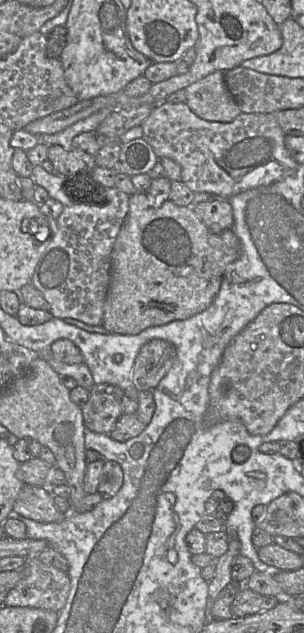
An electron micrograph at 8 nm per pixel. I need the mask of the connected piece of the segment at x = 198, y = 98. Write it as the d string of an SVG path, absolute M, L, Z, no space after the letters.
M215 71L185 89L186 104L199 118L230 123L241 110L227 89L224 72Z

